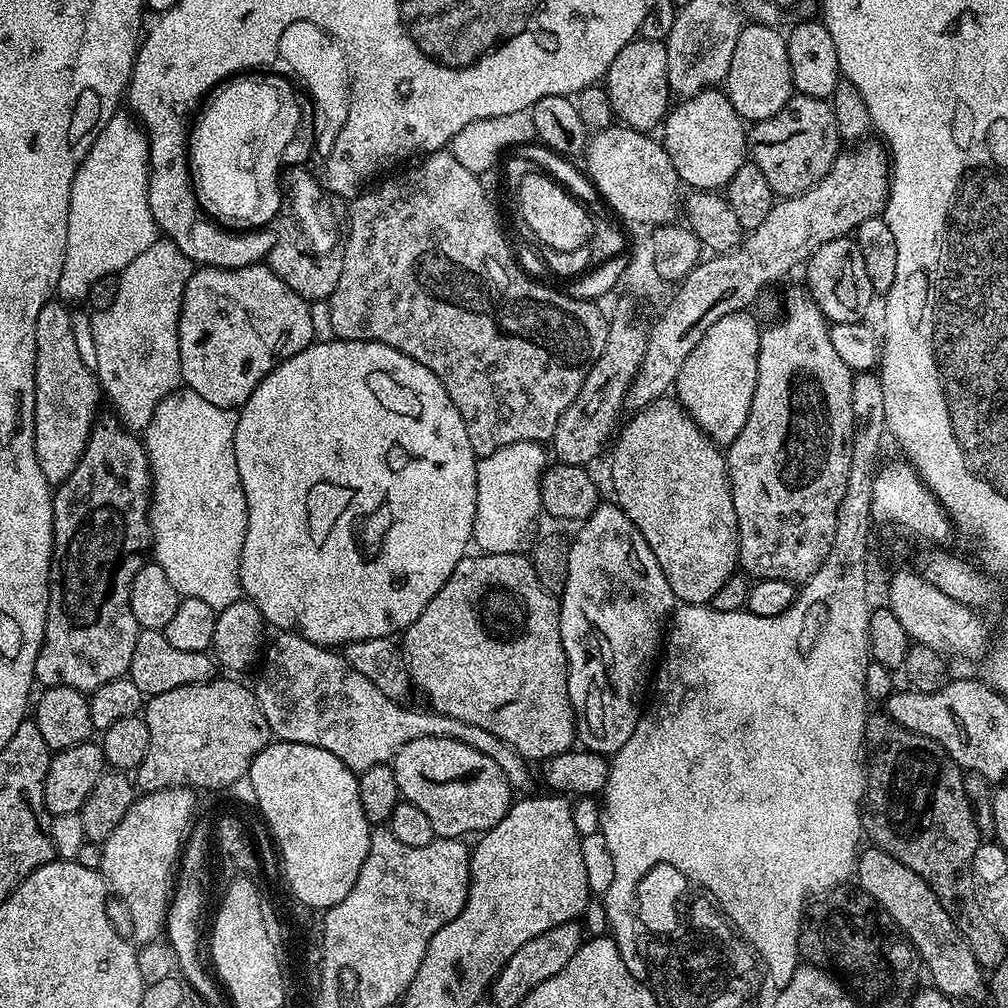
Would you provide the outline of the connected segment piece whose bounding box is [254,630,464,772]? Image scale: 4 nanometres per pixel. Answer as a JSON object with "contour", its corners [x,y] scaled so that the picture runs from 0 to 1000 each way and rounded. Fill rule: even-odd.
{"contour":[[[282,625],[265,640],[258,657],[258,669],[252,686],[257,700],[264,709],[265,719],[271,729],[282,735],[296,736],[302,739],[315,740],[327,744],[346,763],[358,766],[367,760],[388,755],[394,743],[411,732],[421,730],[446,731],[453,733],[458,724],[456,713],[446,712],[428,704],[417,706],[403,702],[401,698],[383,692],[381,688],[362,670],[346,661],[334,646],[320,640],[308,637],[298,628]]]}

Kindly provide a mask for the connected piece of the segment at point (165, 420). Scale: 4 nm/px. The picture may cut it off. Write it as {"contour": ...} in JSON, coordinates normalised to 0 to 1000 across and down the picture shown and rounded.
{"contour":[[[183,383],[156,401],[141,436],[147,446],[151,482],[147,517],[151,523],[154,559],[165,565],[169,581],[183,593],[196,593],[212,605],[219,605],[239,594],[238,551],[246,525],[246,499],[236,470],[230,437],[234,417],[229,408],[212,403],[192,386]]]}

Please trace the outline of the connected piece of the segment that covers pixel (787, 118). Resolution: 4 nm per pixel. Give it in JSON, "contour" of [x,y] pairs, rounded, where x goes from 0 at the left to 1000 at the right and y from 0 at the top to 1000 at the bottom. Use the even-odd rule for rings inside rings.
{"contour":[[[791,94],[778,104],[773,113],[763,119],[747,122],[744,127],[744,159],[756,169],[760,181],[764,181],[771,195],[795,194],[804,188],[825,167],[834,150],[835,136],[829,124],[829,113],[816,98],[809,95]]]}

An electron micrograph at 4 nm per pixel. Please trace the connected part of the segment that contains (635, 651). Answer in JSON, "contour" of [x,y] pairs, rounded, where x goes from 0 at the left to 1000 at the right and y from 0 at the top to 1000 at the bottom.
{"contour":[[[610,498],[592,499],[591,505],[584,510],[583,515],[574,521],[571,533],[567,532],[564,542],[564,568],[562,569],[562,579],[558,588],[556,600],[556,628],[558,629],[558,641],[563,654],[563,688],[567,702],[571,706],[571,734],[574,735],[582,745],[594,746],[596,748],[610,748],[629,728],[631,718],[637,709],[637,698],[635,693],[639,690],[639,682],[644,682],[645,672],[649,667],[649,656],[653,651],[653,644],[657,639],[657,627],[655,631],[655,615],[662,616],[669,603],[669,592],[665,585],[665,577],[661,577],[661,569],[657,569],[657,562],[653,562],[653,554],[645,546],[641,534],[629,522],[629,518],[624,514],[619,505]]]}

